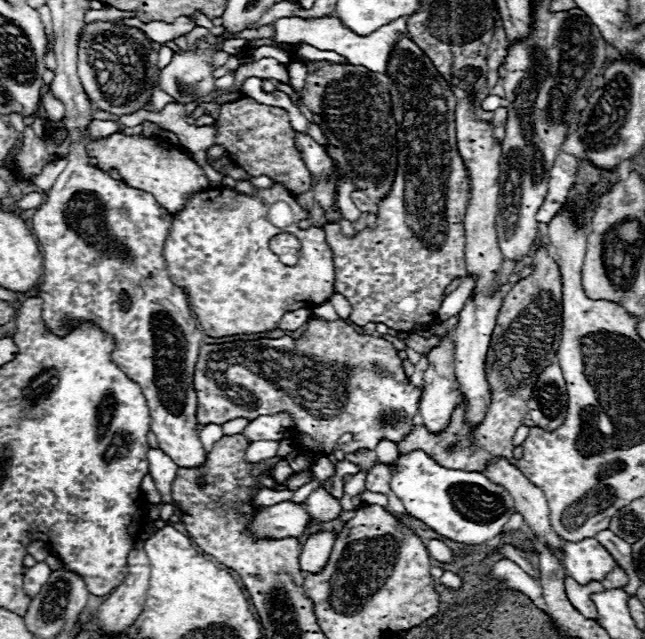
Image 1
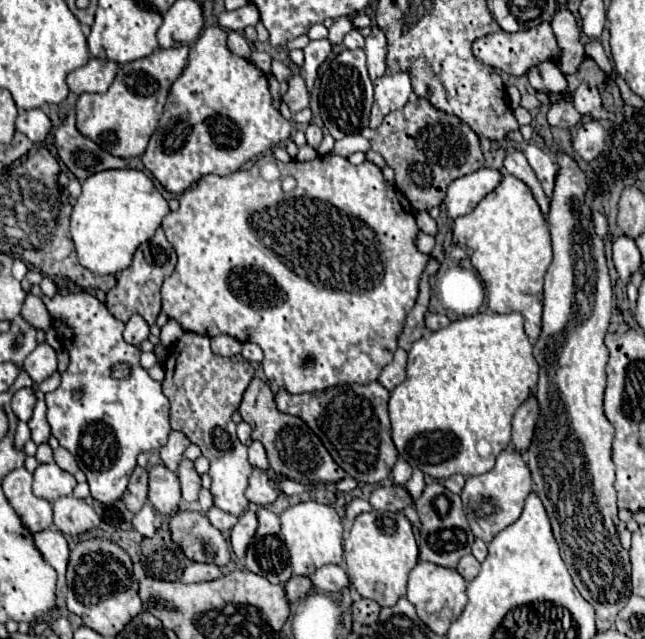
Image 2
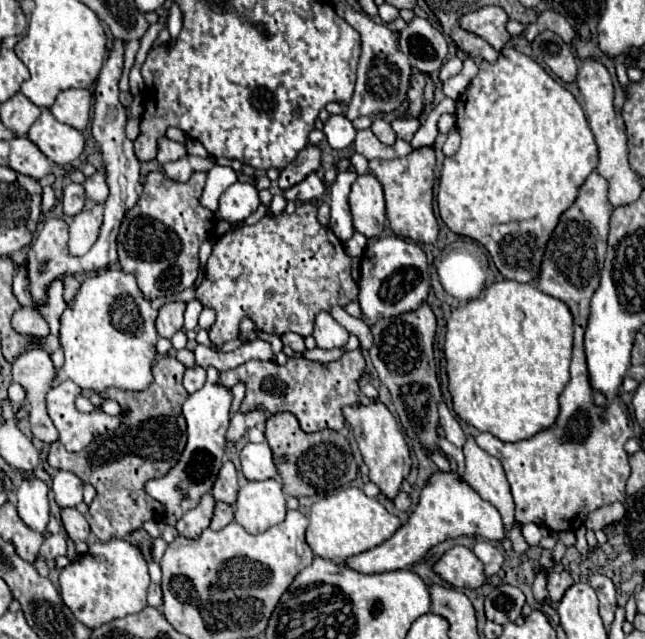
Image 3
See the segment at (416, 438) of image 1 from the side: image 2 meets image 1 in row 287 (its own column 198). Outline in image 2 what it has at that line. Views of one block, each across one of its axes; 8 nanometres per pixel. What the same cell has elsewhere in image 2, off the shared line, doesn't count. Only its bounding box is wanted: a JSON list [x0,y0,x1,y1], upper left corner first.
[170,512,230,566]

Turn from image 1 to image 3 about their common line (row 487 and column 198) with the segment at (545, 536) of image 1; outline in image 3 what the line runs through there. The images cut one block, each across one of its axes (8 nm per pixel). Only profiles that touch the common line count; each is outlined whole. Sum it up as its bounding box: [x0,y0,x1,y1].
[176,494,216,538]

